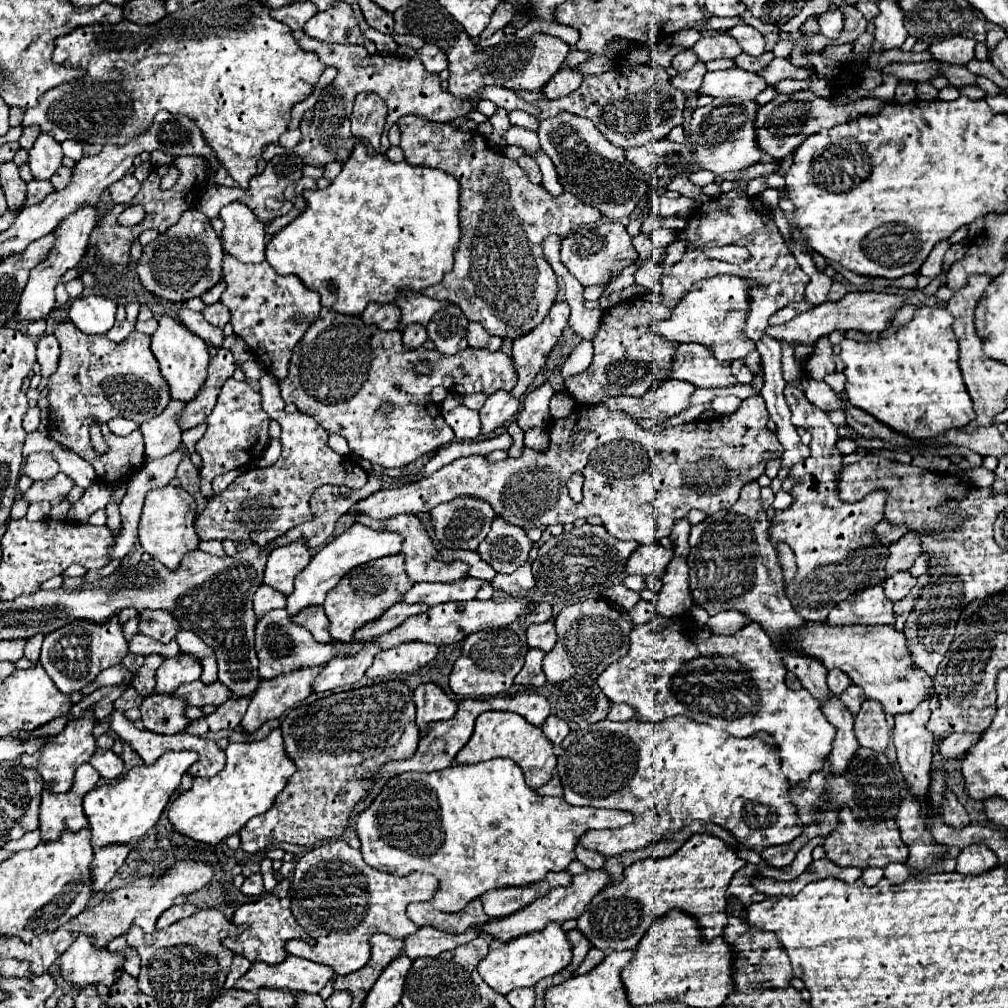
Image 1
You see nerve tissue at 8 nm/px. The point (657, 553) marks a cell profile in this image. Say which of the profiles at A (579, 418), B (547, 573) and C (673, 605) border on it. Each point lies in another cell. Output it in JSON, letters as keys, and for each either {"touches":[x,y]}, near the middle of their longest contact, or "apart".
{"A":{"touches":[649,543]},"B":{"touches":[629,557]},"C":{"touches":[667,566]}}

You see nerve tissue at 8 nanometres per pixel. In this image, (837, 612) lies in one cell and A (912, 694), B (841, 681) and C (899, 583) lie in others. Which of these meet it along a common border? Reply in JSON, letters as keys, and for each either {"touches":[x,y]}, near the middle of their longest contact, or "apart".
{"A":{"touches":[857,623]},"B":"apart","C":{"touches":[885,594]}}

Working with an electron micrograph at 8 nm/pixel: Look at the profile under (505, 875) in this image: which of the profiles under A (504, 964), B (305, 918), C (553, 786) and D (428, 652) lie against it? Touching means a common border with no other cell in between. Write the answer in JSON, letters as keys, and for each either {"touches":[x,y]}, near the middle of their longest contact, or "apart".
{"A":"apart","B":{"touches":[374,867]},"C":{"touches":[548,795]},"D":"apart"}

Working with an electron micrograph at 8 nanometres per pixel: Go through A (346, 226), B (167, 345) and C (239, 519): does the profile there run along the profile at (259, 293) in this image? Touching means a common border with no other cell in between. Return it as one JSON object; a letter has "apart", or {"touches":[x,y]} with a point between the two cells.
{"A":{"touches":[297,277]},"B":"apart","C":{"touches":[272,375]}}

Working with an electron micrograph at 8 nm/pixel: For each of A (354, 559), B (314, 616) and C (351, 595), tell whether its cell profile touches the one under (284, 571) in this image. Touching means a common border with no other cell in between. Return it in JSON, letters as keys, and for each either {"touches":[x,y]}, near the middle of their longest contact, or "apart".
{"A":{"touches":[295,577]},"B":"apart","C":"apart"}

